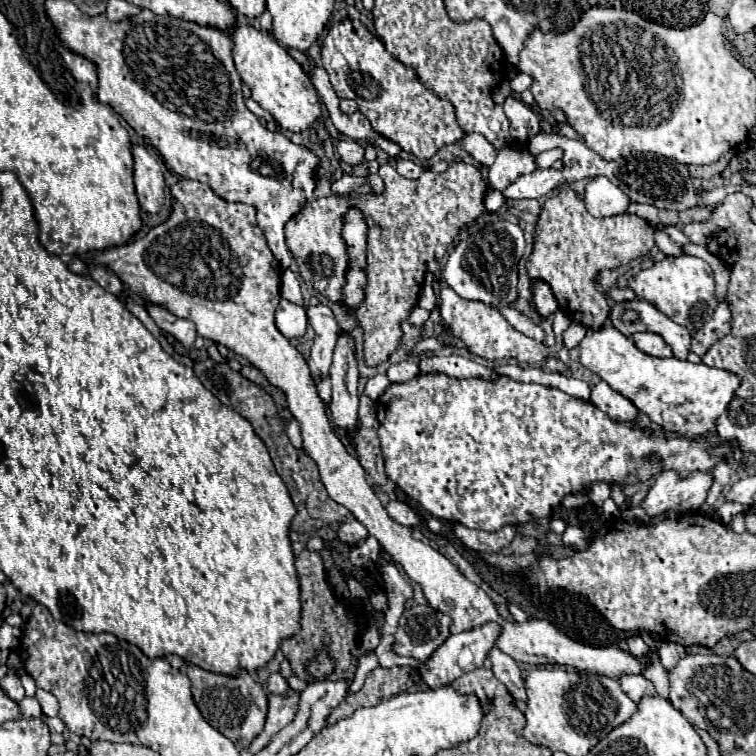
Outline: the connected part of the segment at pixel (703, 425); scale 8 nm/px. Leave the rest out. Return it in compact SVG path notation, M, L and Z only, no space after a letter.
M601 328L591 330L579 344L581 348L581 364L589 368L591 372L599 374L613 390L623 394L627 400L631 400L639 412L647 414L655 424L659 424L665 432L679 432L681 436L695 436L695 434L711 434L715 432L719 416L727 410L729 402L737 398L737 388L741 384L739 376L727 370L711 368L703 362L693 364L679 358L655 358L645 352L641 352L629 338L625 338L615 328Z

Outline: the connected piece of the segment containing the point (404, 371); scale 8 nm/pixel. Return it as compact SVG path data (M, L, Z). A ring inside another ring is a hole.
M399 362L387 370L387 378L391 382L407 382L419 374L419 366L415 362Z

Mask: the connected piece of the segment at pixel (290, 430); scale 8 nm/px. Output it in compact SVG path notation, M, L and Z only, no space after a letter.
M291 420L291 422L287 424L287 436L289 436L291 444L293 444L297 450L303 448L303 440L301 440L301 432L299 432L299 424L297 424L295 420Z

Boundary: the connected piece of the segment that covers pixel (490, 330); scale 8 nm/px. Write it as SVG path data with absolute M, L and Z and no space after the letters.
M443 288L439 296L439 310L445 324L451 326L451 332L465 342L469 352L487 358L487 360L503 360L503 358L517 358L519 362L527 364L539 364L547 356L553 356L555 350L547 348L543 342L531 340L525 334L517 332L497 310L491 306L477 302L477 300L465 300L459 294L455 294L451 288Z

